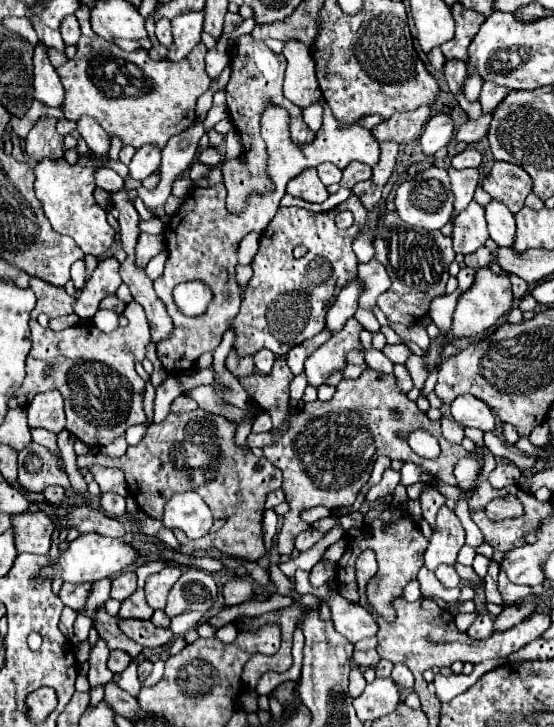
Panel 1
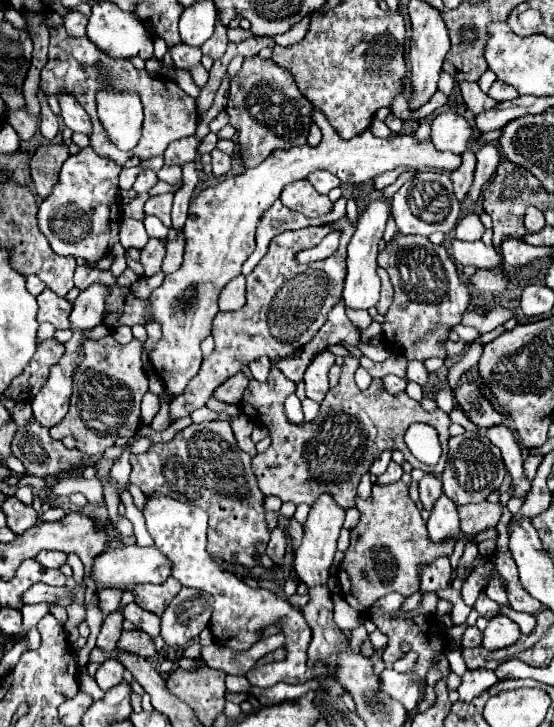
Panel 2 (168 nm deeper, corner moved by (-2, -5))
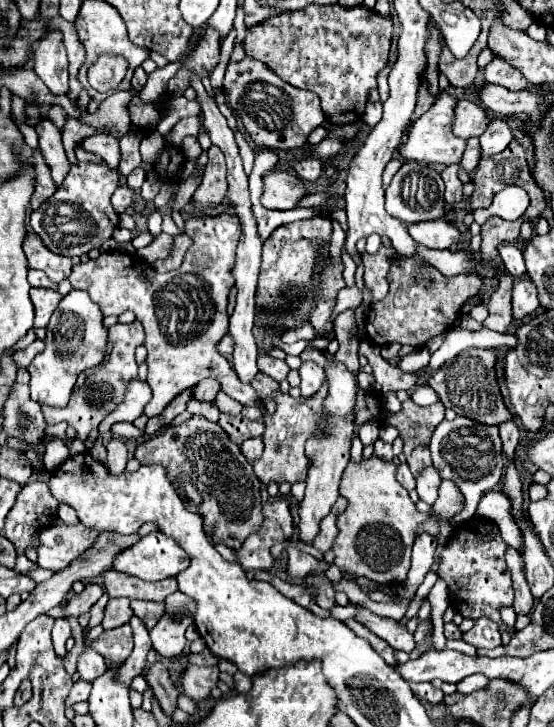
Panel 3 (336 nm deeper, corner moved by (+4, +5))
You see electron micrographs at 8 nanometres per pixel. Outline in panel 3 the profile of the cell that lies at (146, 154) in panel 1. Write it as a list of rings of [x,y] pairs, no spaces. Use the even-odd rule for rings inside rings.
[[[137,166],[129,176],[127,176],[127,186],[131,188],[131,190],[139,190],[141,188],[141,184],[145,182],[145,170],[141,168],[141,166]]]

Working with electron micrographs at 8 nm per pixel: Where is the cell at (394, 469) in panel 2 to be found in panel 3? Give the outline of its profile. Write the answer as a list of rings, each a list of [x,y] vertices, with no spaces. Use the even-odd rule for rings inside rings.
[[[377,440],[375,444],[373,444],[373,454],[377,456],[377,458],[381,458],[381,460],[389,460],[389,462],[393,462],[393,452],[391,452],[391,444],[385,444],[383,440]]]

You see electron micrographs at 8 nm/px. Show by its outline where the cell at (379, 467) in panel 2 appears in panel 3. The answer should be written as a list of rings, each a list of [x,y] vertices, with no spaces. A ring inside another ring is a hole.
[[[373,422],[363,424],[363,426],[359,428],[359,438],[361,438],[363,446],[371,446],[371,444],[375,442],[375,438],[379,438],[379,428],[377,428],[377,424],[373,424]]]

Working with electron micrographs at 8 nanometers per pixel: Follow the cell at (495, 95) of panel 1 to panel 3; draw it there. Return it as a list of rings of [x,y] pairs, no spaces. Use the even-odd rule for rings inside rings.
[[[493,58],[493,62],[485,68],[485,80],[489,84],[499,84],[515,92],[527,88],[527,80],[521,74],[517,74],[513,66],[507,66],[507,62],[503,62],[501,58]]]

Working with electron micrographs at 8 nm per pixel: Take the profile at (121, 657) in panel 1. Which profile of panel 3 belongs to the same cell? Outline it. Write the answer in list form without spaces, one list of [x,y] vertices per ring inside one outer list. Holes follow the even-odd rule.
[[[87,648],[87,650],[79,656],[79,662],[77,662],[77,672],[79,672],[81,678],[87,680],[87,682],[97,680],[101,674],[107,672],[107,668],[109,668],[109,666],[107,666],[105,658],[103,658],[99,652],[95,652],[93,648]]]

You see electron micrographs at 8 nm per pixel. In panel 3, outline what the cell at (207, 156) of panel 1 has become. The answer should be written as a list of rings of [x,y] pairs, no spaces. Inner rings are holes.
[[[211,146],[207,156],[209,156],[209,162],[207,162],[205,174],[193,194],[193,200],[197,206],[219,204],[227,194],[227,178],[225,178],[227,170],[225,170],[223,152],[219,150],[219,146]]]

